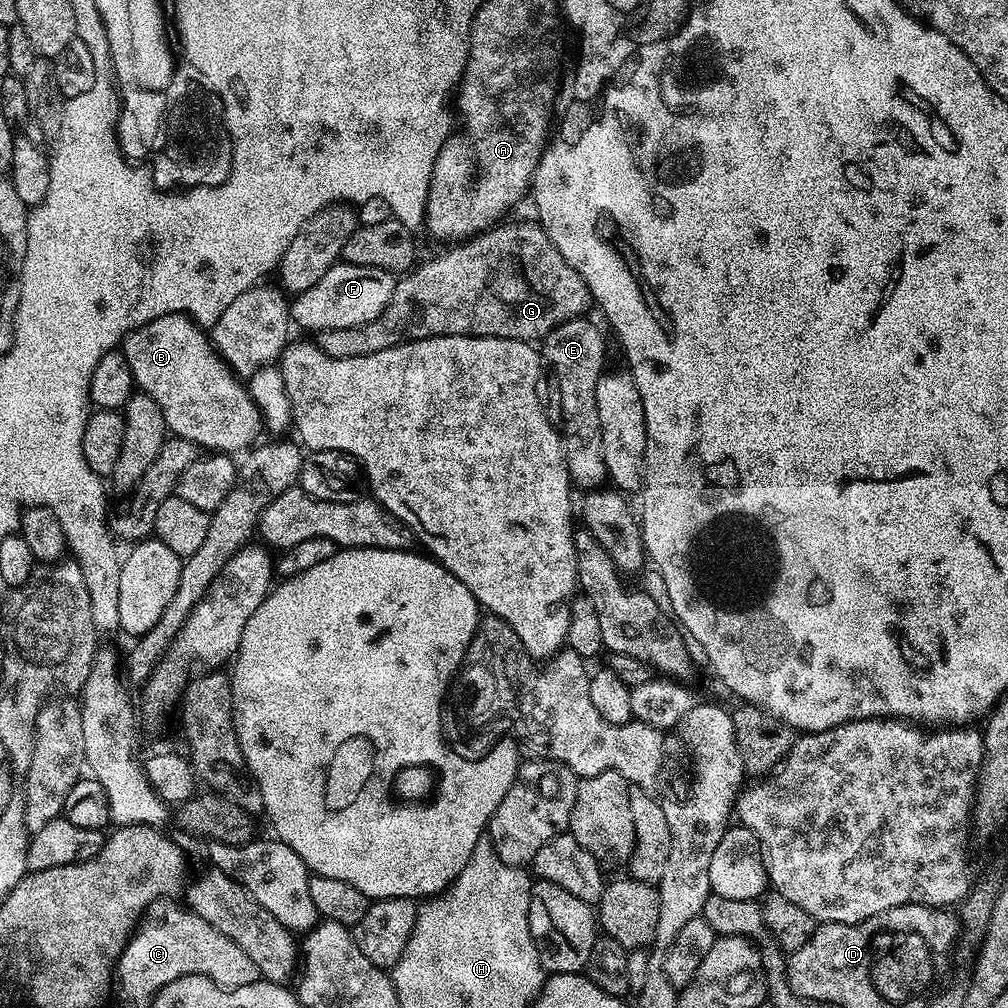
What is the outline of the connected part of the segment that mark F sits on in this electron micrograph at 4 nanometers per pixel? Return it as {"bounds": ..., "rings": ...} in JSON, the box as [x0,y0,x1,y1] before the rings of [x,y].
{"bounds":[290,262,397,334],"rings":[[[337,262],[332,265],[310,290],[299,293],[290,304],[290,320],[293,325],[305,328],[309,334],[322,330],[342,330],[346,326],[362,326],[366,322],[374,322],[382,310],[386,310],[386,302],[394,294],[397,277],[386,270],[378,270],[374,266],[358,266]]]}

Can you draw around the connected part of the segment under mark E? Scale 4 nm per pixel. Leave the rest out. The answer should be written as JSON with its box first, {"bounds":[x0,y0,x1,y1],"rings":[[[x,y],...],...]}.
{"bounds":[542,318,606,490],"rings":[[[577,318],[575,320],[568,320],[564,324],[560,324],[555,328],[549,336],[545,336],[542,341],[542,360],[545,365],[552,367],[552,376],[556,379],[556,392],[560,395],[560,416],[564,419],[564,428],[562,424],[562,443],[564,446],[564,461],[568,467],[568,474],[573,485],[581,484],[581,489],[591,490],[597,486],[603,485],[606,480],[606,473],[604,470],[604,459],[602,458],[602,430],[598,422],[598,406],[596,405],[596,387],[598,386],[598,378],[605,371],[604,365],[604,336],[585,318]]]}

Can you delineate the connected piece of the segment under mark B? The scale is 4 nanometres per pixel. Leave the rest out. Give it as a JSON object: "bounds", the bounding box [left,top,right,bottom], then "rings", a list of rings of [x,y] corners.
{"bounds":[122,312,262,454],"rings":[[[175,312],[154,318],[152,324],[143,324],[124,337],[122,351],[132,371],[133,385],[158,402],[173,437],[189,440],[201,449],[220,454],[237,454],[258,440],[256,438],[262,432],[262,421],[256,403],[247,392],[247,387],[221,359],[209,333],[191,316]]]}

